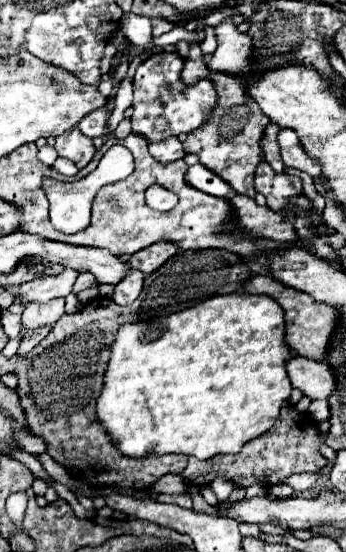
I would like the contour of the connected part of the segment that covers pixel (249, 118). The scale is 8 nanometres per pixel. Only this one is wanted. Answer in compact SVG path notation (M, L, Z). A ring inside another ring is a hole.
M191 44L191 54L185 60L185 68L181 74L181 80L185 84L195 84L197 80L213 80L213 86L217 90L217 106L211 112L209 122L205 122L201 128L193 130L187 134L187 140L183 142L185 152L197 154L199 162L215 172L219 178L223 178L233 192L245 194L245 196L255 196L255 186L253 186L253 172L258 164L264 160L263 152L259 147L259 140L263 134L263 128L269 124L267 116L261 114L259 106L251 102L245 96L245 86L241 76L231 76L231 74L221 74L221 72L209 72L199 44ZM239 146L241 146L241 157L239 156Z

